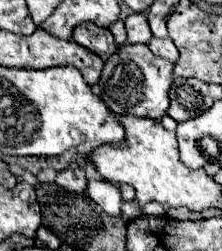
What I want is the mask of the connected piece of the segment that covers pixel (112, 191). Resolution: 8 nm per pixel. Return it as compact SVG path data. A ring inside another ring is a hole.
M88 181L88 195L112 217L122 215L122 193L110 181Z

